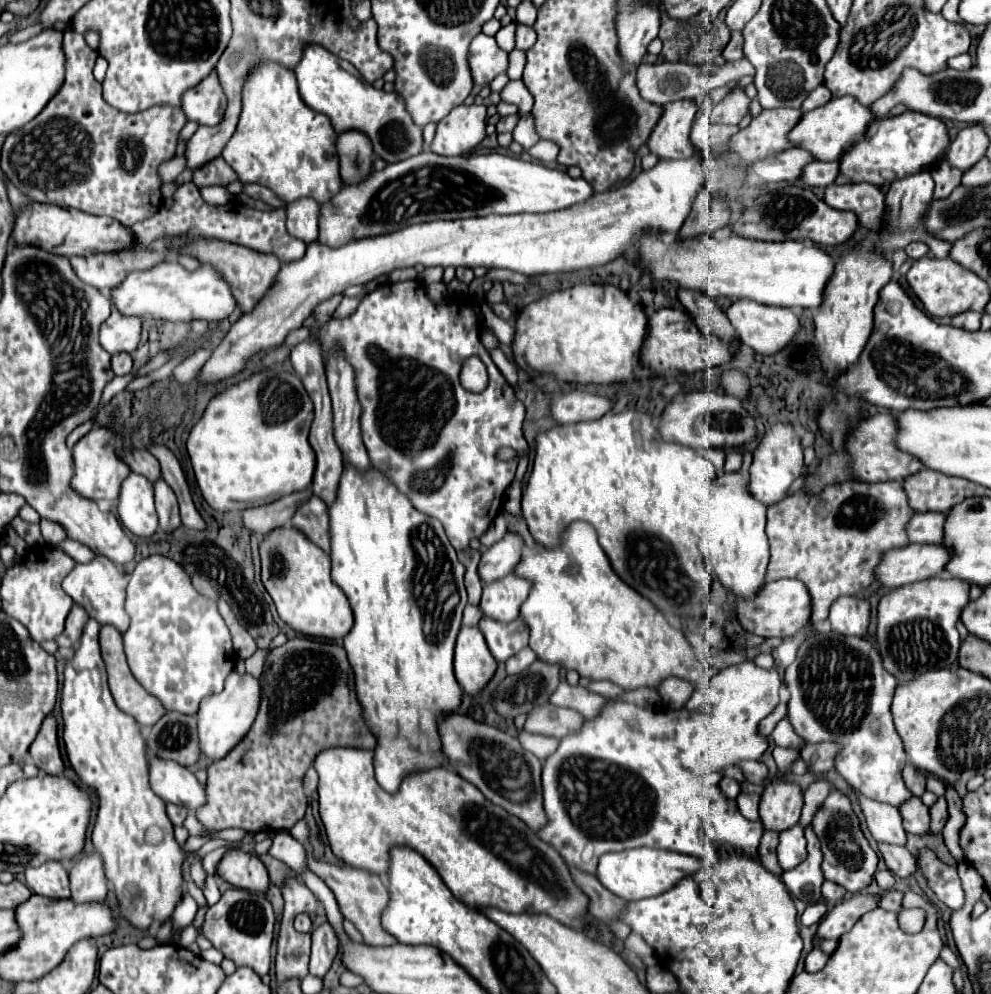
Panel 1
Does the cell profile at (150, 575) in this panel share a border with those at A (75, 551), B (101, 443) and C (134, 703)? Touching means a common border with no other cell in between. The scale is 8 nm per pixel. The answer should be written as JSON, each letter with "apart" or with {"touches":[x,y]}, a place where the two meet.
{"A":"apart","B":"apart","C":{"touches":[137,680]}}

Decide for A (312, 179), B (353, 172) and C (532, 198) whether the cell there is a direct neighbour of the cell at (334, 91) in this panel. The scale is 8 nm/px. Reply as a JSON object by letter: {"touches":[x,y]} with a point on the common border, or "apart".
{"A":{"touches":[309,106]},"B":{"touches":[364,133]},"C":{"touches":[405,158]}}

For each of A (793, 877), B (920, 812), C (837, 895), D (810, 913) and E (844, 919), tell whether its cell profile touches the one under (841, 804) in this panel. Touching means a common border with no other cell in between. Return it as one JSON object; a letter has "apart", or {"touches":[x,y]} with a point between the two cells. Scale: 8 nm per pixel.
{"A":{"touches":[820,849]},"B":"apart","C":{"touches":[837,884]},"D":"apart","E":{"touches":[856,892]}}

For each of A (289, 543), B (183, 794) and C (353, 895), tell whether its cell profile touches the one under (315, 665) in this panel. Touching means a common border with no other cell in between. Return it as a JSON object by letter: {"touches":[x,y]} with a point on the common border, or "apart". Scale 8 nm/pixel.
{"A":{"touches":[317,636]},"B":{"touches":[206,798]},"C":{"touches":[295,823]}}

